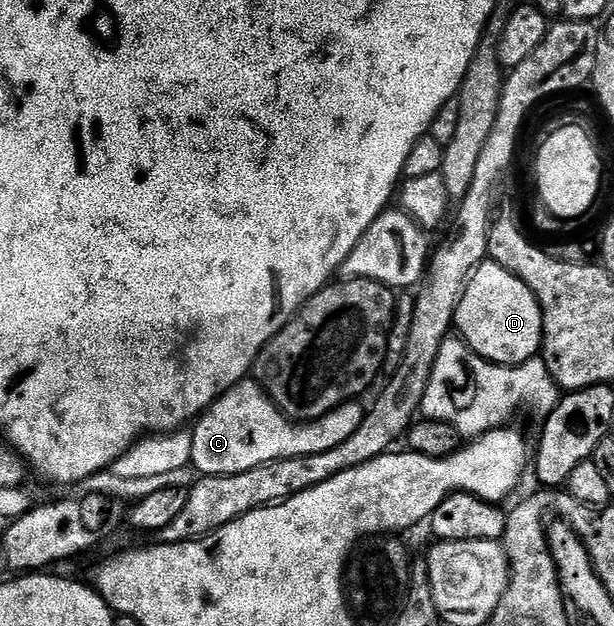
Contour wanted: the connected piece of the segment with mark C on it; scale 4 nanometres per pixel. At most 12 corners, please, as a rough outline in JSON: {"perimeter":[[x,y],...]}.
{"perimeter":[[257,380],[197,417],[193,467],[227,476],[348,442],[358,402],[288,419]]}

